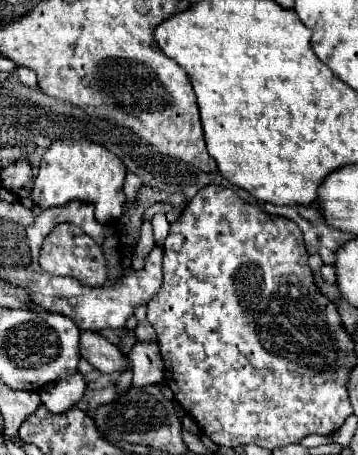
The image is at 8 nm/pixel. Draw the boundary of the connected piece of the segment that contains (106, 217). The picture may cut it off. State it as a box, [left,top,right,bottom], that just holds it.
[32,140,126,222]

